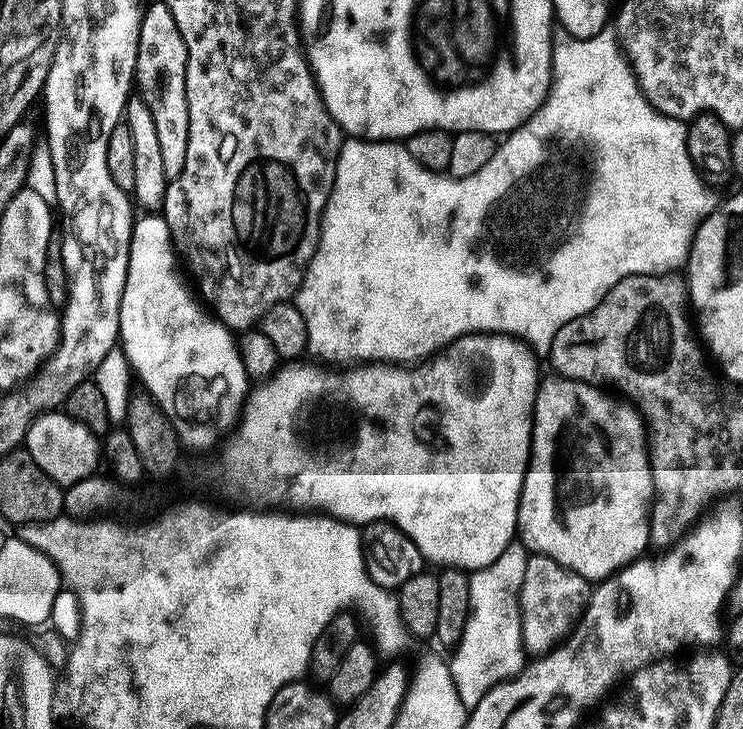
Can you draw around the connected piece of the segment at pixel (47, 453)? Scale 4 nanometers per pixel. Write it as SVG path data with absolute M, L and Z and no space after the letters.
M49 410L36 417L24 435L26 450L50 474L55 484L69 486L91 477L95 468L102 464L102 444L97 433L92 432L82 422L70 418L63 410Z

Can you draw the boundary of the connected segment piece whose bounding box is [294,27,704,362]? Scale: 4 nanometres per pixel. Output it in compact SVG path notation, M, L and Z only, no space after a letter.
M557 27L552 34L552 86L548 89L547 98L540 105L540 109L526 123L520 125L513 132L507 133L497 143L496 153L481 169L475 170L474 174L470 174L468 177L454 177L449 174L426 170L418 162L414 162L414 158L410 158L410 154L405 150L403 143L400 142L365 140L363 138L345 139L343 146L340 148L340 157L336 163L332 193L328 196L328 201L324 207L324 219L320 221L320 240L316 244L316 253L312 255L304 280L294 297L296 308L306 322L306 334L308 335L307 351L309 353L318 352L324 356L333 356L336 360L344 360L340 362L420 362L437 350L451 344L459 336L466 336L473 332L498 332L525 338L537 353L551 353L554 334L558 334L558 330L562 330L562 326L566 326L566 322L570 322L574 318L594 310L594 306L598 306L598 302L602 297L618 282L622 282L622 278L637 276L638 274L671 272L679 269L679 264L681 267L687 261L692 250L693 235L700 226L696 218L690 218L690 212L704 212L704 204L698 204L702 200L702 196L698 194L698 188L694 186L694 182L688 178L688 172L697 172L698 169L693 164L690 154L686 150L687 133L688 129L681 121L676 120L673 116L664 116L656 111L652 107L651 102L642 94L642 90L636 81L636 75L632 72L632 67L628 65L628 61L624 59L621 53L615 31L605 30L597 36L579 40L578 37L571 36L564 28Z

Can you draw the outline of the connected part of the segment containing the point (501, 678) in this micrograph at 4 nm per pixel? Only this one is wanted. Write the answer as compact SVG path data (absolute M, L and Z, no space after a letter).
M510 543L498 558L494 558L494 562L490 562L490 566L475 569L468 577L468 621L454 649L456 657L450 660L452 681L465 709L476 708L487 692L497 684L511 680L526 666L524 644L520 641L520 591L522 578L526 578L529 555L523 543Z

